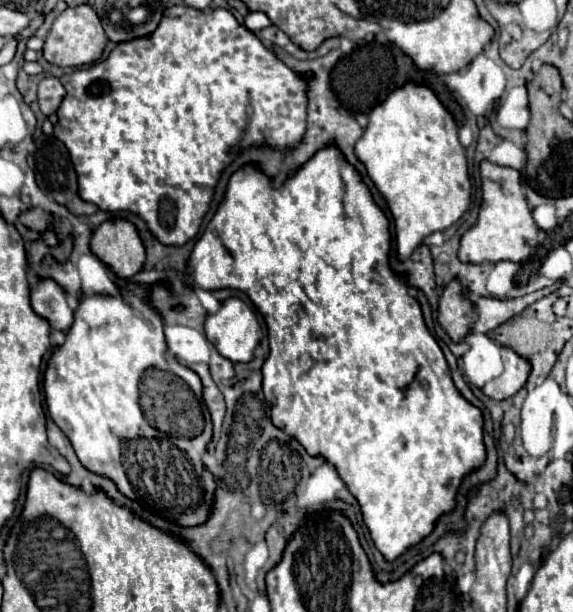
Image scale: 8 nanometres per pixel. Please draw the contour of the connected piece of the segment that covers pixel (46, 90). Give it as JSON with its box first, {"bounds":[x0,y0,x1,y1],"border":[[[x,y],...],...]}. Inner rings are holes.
{"bounds":[37,76,67,116],"border":[[[53,76],[43,78],[43,80],[39,82],[39,88],[37,88],[37,100],[39,100],[41,112],[43,112],[45,116],[57,112],[57,108],[59,108],[59,104],[61,104],[61,100],[65,98],[65,94],[67,94],[67,92],[65,92],[63,84],[59,82],[59,78],[53,78]]]}

